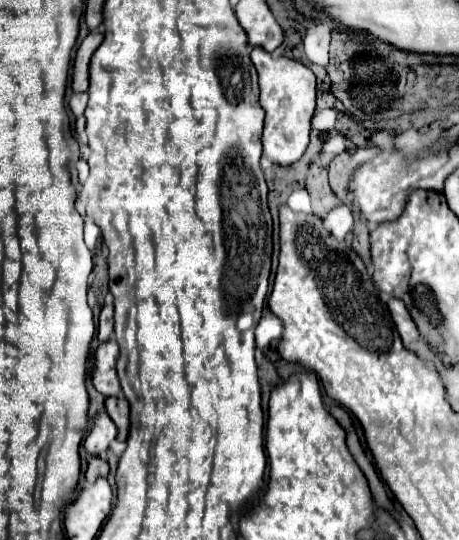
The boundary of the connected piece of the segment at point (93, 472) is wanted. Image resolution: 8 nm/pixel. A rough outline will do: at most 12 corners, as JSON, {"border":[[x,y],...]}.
{"border":[[101,457],[89,459],[85,477],[93,483],[99,475],[107,477],[109,465]]}

